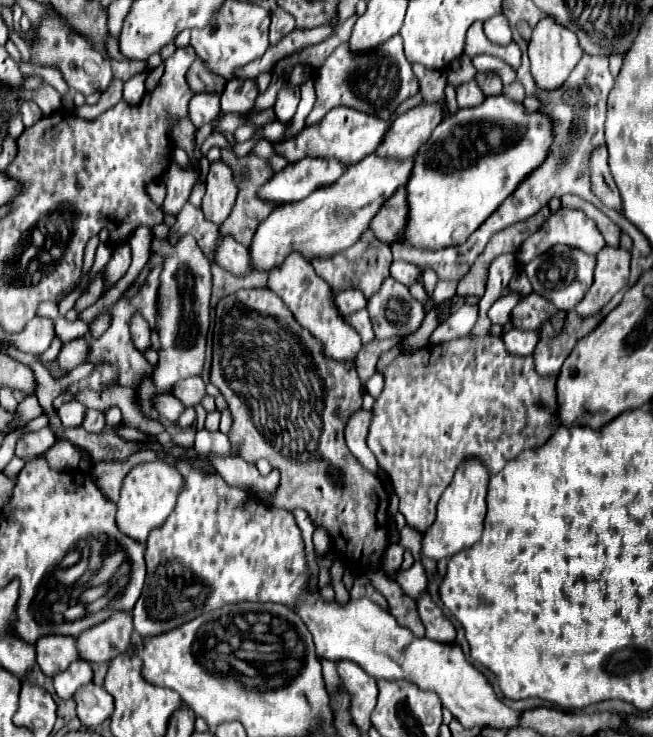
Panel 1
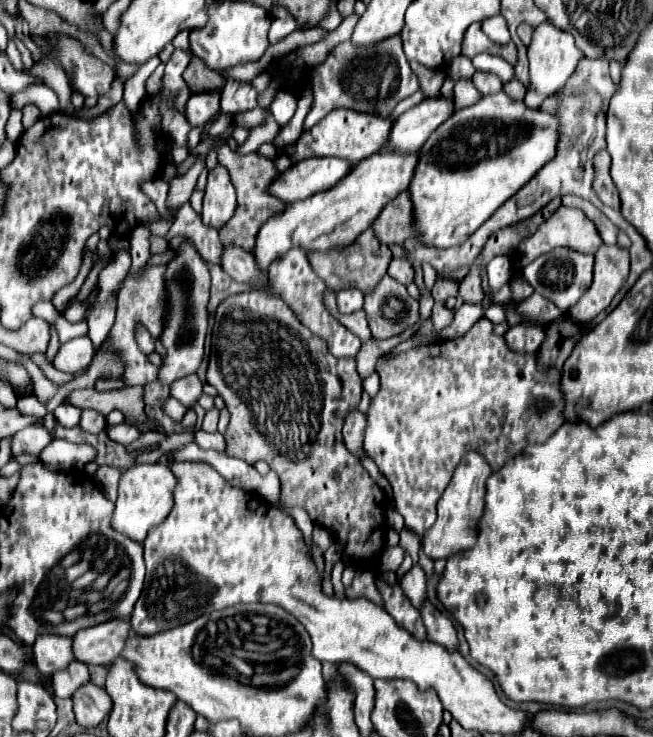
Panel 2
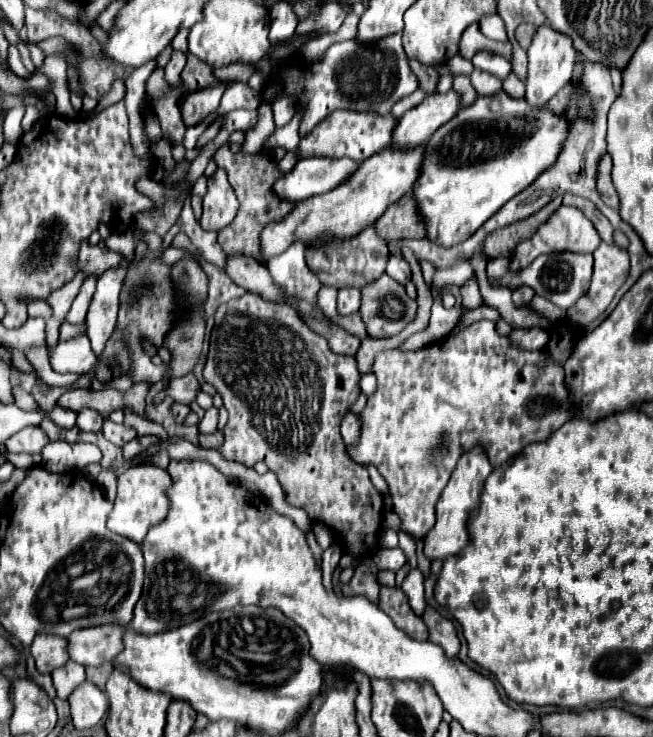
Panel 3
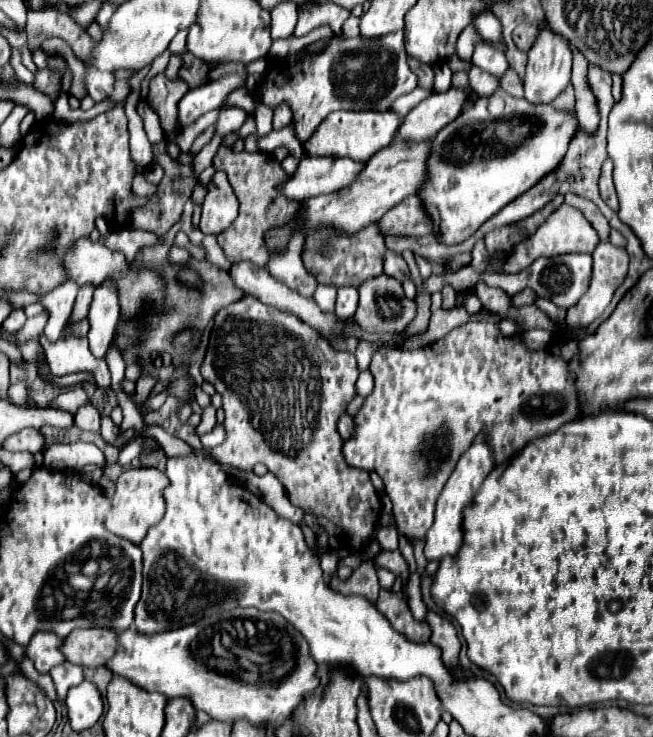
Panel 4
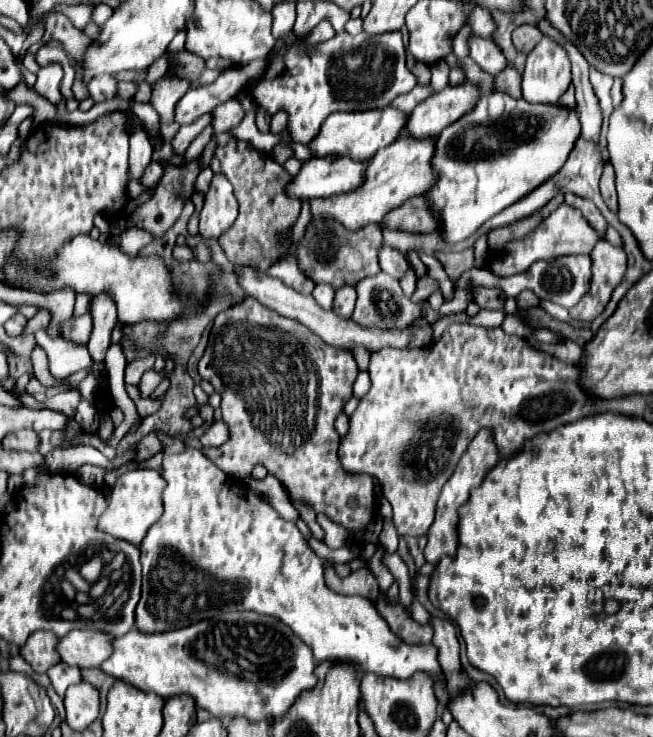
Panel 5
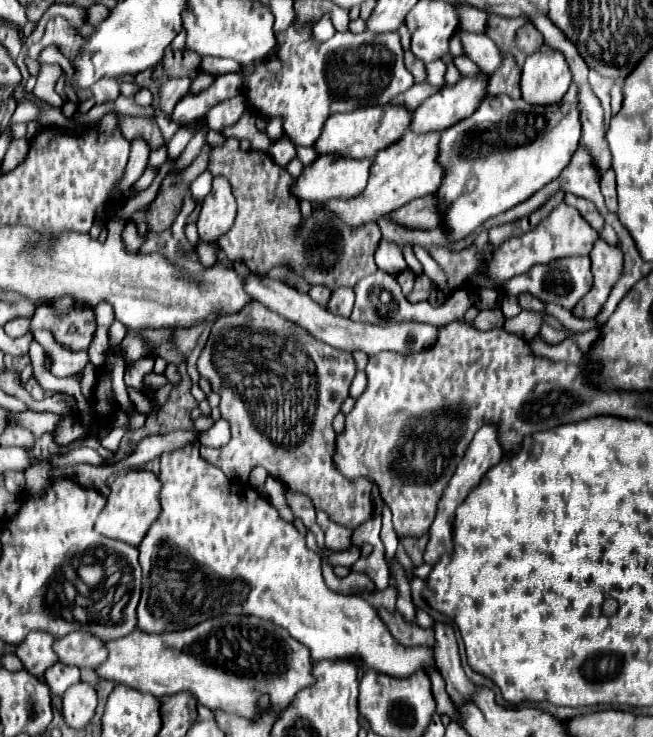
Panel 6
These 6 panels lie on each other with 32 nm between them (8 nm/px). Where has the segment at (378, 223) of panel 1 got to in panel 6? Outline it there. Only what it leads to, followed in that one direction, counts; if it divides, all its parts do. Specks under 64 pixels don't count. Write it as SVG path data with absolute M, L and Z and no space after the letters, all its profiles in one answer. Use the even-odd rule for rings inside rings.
M422 196L418 200L410 200L402 208L398 208L394 214L390 214L390 220L394 224L400 224L404 228L428 228L434 230L440 226L440 216L436 210L434 196Z

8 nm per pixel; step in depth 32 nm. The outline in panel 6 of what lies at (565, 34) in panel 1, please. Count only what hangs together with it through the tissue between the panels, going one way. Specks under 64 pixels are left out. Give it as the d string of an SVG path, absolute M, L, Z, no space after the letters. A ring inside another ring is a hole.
M546 42L526 58L520 78L522 98L528 104L558 104L572 82L564 54Z

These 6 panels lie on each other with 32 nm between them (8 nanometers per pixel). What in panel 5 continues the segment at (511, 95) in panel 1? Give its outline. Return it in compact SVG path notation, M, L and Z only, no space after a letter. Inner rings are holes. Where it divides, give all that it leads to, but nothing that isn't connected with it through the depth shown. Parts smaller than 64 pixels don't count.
M508 64L508 66L504 68L504 72L500 72L500 74L496 76L496 86L498 86L500 90L504 90L506 94L510 94L512 98L522 98L520 80L522 80L522 76L514 70L514 66Z

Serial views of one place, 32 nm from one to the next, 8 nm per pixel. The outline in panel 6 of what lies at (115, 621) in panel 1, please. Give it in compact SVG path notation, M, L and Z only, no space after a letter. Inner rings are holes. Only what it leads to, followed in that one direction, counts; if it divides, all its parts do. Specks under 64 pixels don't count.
M82 630L70 632L64 638L56 640L54 652L58 654L60 662L78 668L98 668L108 658L106 640Z

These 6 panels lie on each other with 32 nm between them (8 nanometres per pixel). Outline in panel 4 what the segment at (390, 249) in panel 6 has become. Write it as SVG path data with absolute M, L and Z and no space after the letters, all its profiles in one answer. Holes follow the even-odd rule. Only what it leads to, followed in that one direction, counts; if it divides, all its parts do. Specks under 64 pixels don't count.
M390 250L384 256L384 272L396 280L404 280L408 276L408 264L400 254L392 254Z

